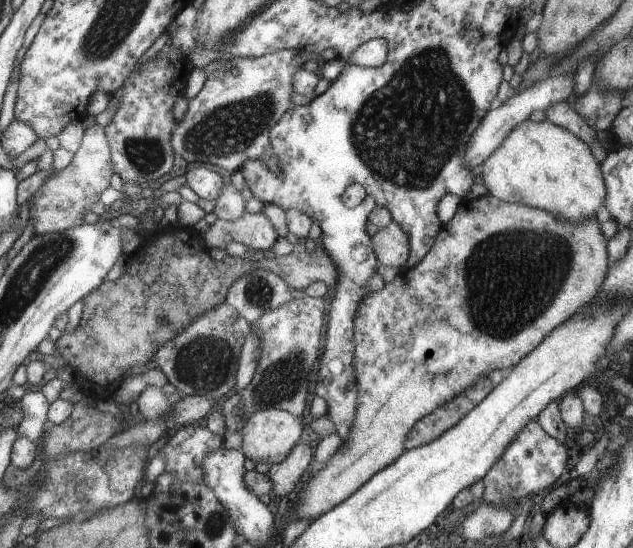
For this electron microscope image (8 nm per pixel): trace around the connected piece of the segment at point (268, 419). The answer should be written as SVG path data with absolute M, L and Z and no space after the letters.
M274 408L260 410L252 413L242 428L243 438L240 451L249 460L253 460L255 463L263 462L268 468L271 468L291 456L292 451L299 444L301 432L303 432L301 418L297 418L294 413Z

